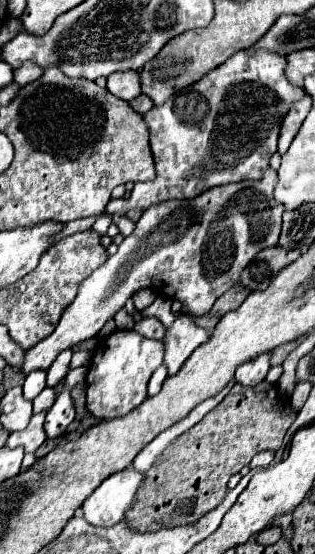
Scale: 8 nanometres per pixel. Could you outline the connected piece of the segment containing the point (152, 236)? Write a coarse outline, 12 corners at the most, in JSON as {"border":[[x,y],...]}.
{"border":[[262,180],[144,210],[22,372],[48,370],[142,288],[198,318],[278,244]]}

